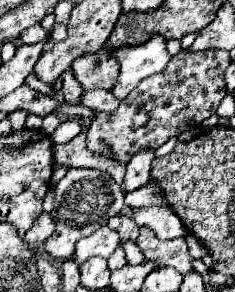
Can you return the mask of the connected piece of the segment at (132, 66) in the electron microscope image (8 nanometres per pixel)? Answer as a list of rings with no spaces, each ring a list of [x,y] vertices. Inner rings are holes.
[[[152,36],[152,40],[140,46],[116,48],[112,50],[112,56],[116,56],[120,64],[120,74],[112,88],[112,94],[118,100],[126,98],[144,78],[162,72],[172,58],[166,50],[166,40],[162,36]]]

